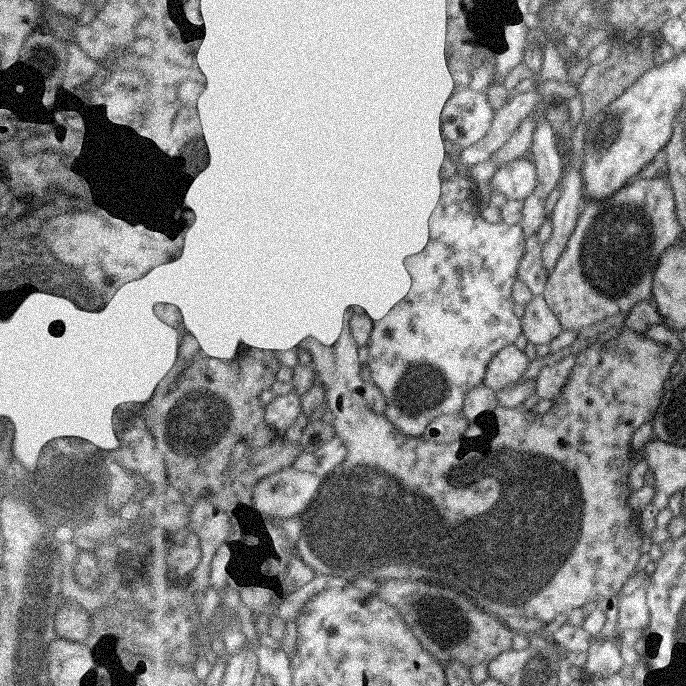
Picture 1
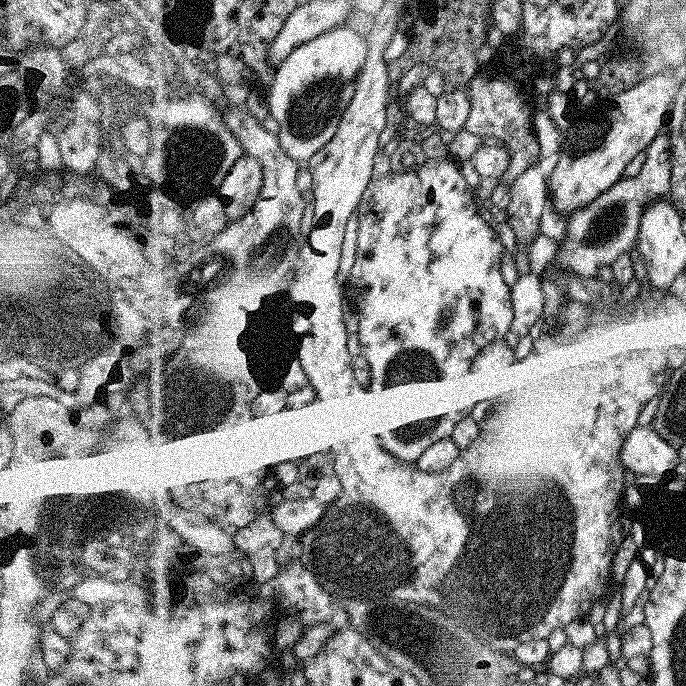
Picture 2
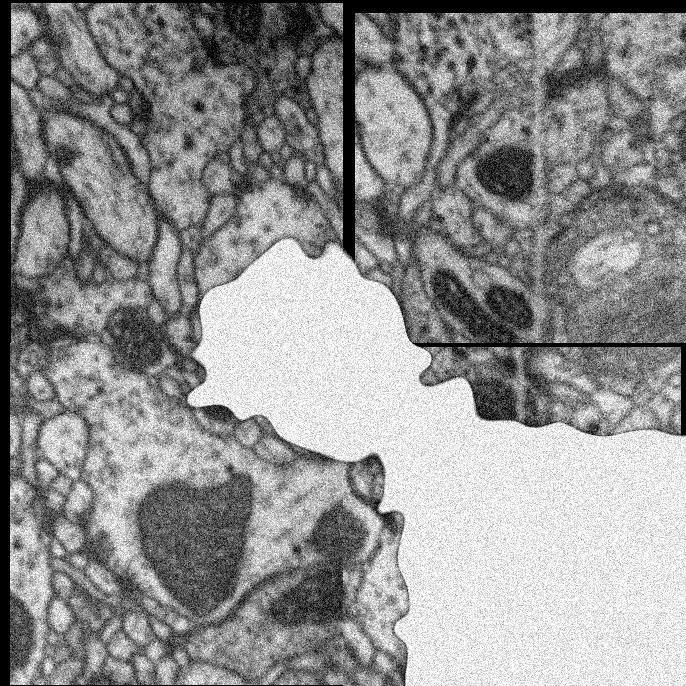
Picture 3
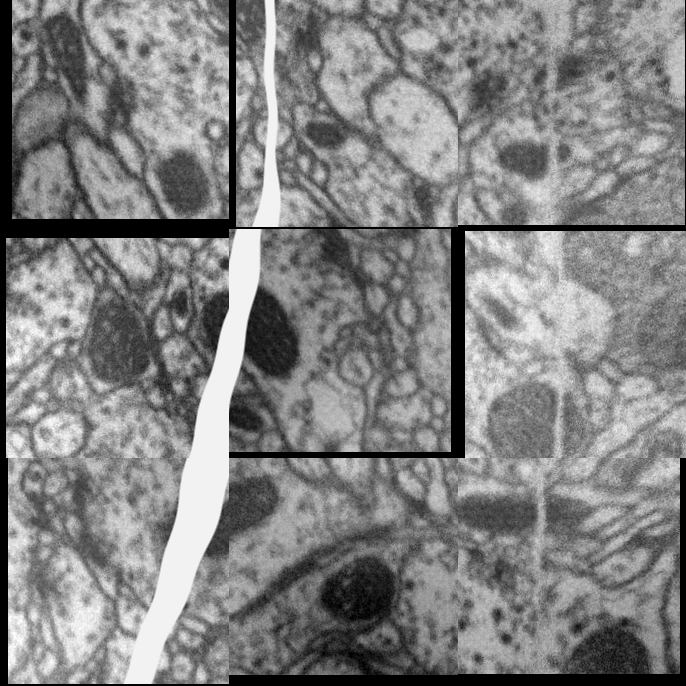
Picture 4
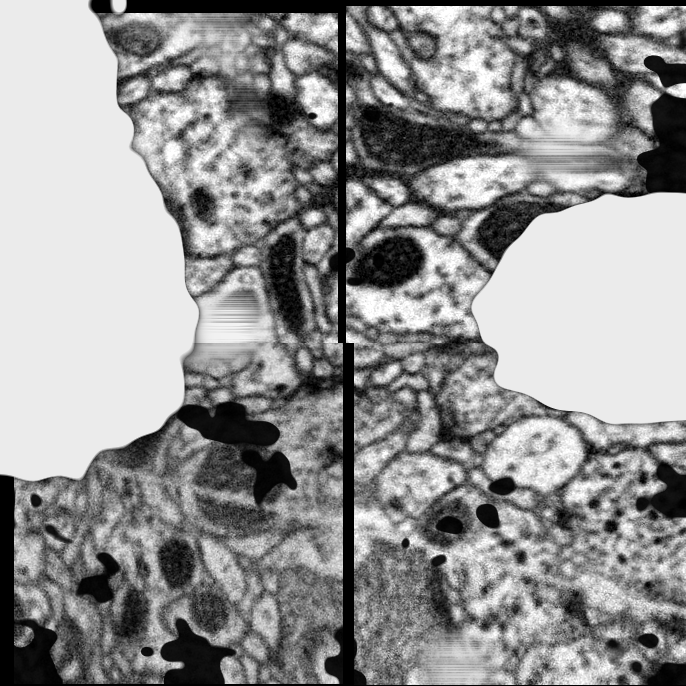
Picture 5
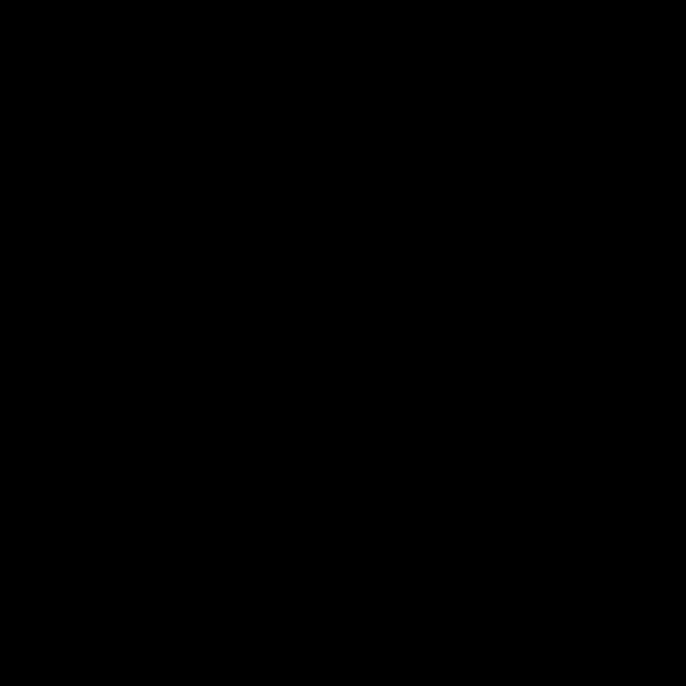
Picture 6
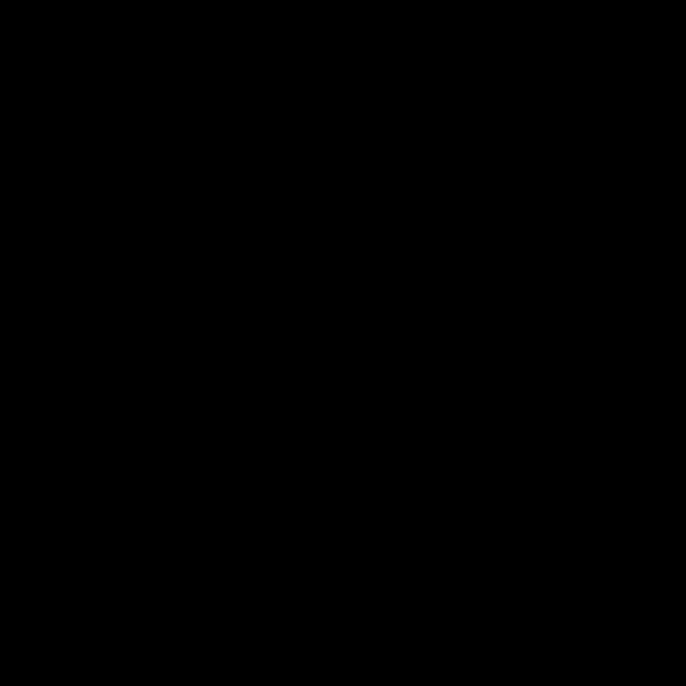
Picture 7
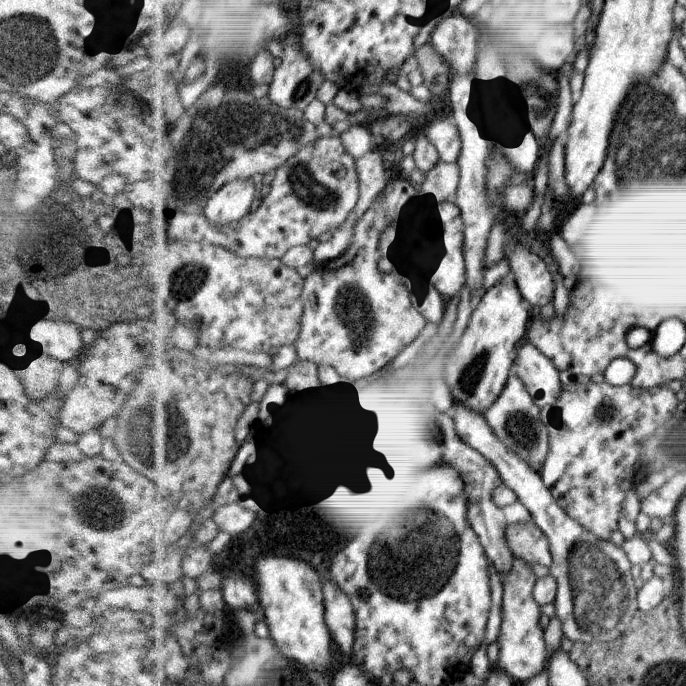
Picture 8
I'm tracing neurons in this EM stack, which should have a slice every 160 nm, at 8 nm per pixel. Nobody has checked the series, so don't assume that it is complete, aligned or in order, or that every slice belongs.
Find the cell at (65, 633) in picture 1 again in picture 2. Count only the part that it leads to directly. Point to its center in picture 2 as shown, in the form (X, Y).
(64, 618)

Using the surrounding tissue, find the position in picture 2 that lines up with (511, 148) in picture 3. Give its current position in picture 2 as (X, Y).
(184, 125)

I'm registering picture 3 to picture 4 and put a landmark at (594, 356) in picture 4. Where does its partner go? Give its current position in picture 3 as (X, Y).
(554, 352)

